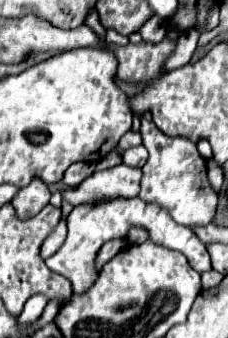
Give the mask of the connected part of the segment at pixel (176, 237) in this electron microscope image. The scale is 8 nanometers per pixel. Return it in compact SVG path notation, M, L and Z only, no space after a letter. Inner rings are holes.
M113 198L113 200L101 200L95 204L79 204L73 208L73 212L67 218L67 240L65 244L51 256L45 260L45 264L71 280L73 284L73 292L75 294L83 294L87 292L95 280L99 278L99 270L97 270L97 254L101 250L101 246L109 240L115 238L125 238L129 234L131 228L143 228L149 234L149 240L153 240L159 246L165 248L175 248L179 252L183 252L189 260L189 264L197 270L197 272L205 272L211 270L211 258L209 252L205 248L205 244L197 238L197 234L189 228L189 226L179 226L169 214L167 210L163 210L161 206L143 202L141 198Z

